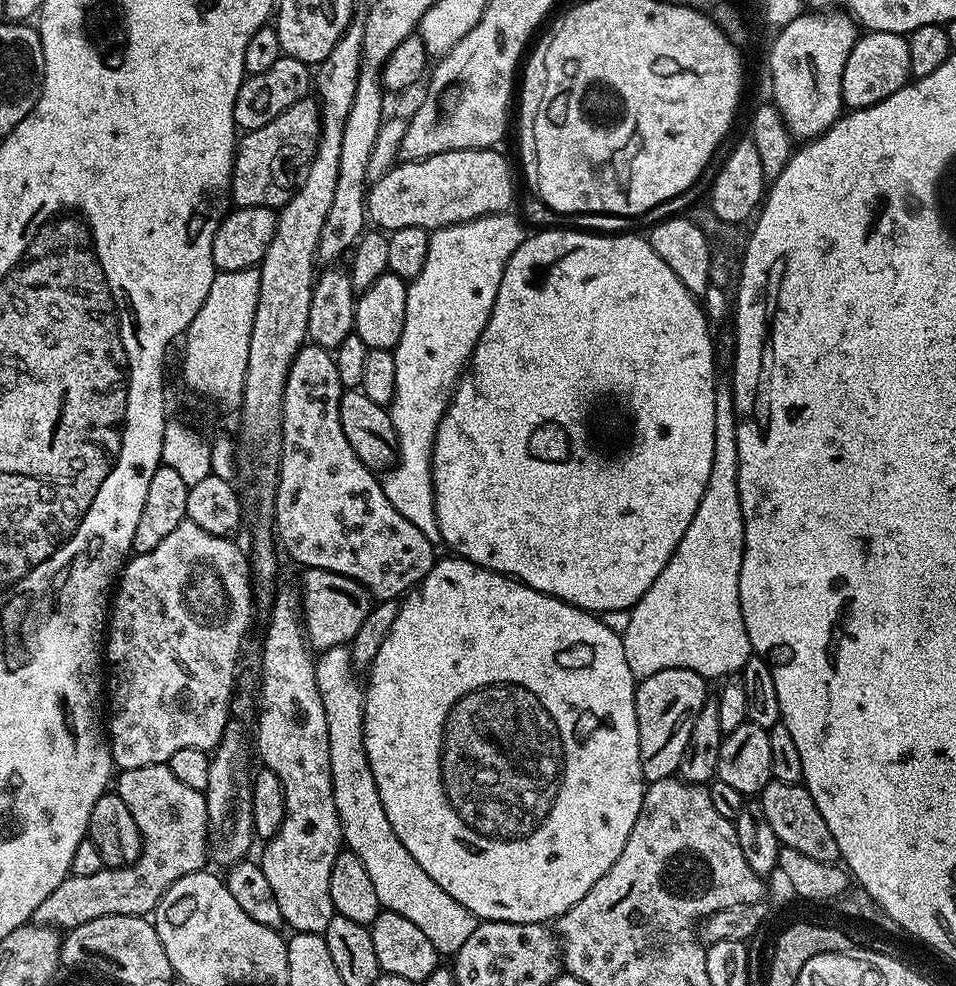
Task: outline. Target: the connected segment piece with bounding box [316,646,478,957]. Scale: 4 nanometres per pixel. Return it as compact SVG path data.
M347 647L330 648L323 653L324 657L316 660L316 677L318 678L318 690L322 694L322 706L326 708L326 726L328 727L328 737L330 738L330 770L332 771L332 789L334 790L334 806L338 810L340 819L340 830L343 843L347 851L358 854L362 858L362 866L370 874L370 879L374 882L374 891L382 901L383 911L402 914L402 918L407 918L409 922L414 922L426 938L434 946L434 950L441 957L451 957L458 950L462 950L466 938L474 934L476 929L477 916L462 902L450 898L418 862L414 862L414 854L402 846L398 834L394 834L394 826L390 826L390 818L386 818L386 810L382 806L382 798L378 794L378 786L374 782L374 774L368 765L366 758L366 746L364 745L364 688L356 681L357 669L352 663L352 653Z

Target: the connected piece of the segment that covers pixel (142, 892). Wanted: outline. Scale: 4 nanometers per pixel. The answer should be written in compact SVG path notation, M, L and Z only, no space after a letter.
M147 764L137 768L123 769L115 777L114 791L126 802L130 814L134 814L134 822L138 822L140 831L140 857L128 868L103 868L98 874L85 876L68 875L49 896L34 910L32 920L37 924L46 924L49 928L67 930L82 926L82 922L90 922L94 918L107 916L142 916L155 913L166 890L178 878L191 872L199 872L209 863L208 854L208 807L206 795L198 790L190 790L190 786L178 782L167 764Z

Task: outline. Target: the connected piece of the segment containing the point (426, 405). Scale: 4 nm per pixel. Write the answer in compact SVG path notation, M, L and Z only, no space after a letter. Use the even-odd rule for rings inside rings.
M511 211L499 212L493 216L435 229L428 238L426 266L422 266L422 270L408 284L406 322L402 326L402 338L394 349L394 398L390 405L392 425L396 431L397 457L395 466L383 473L382 483L386 498L390 498L402 518L410 518L410 522L414 522L414 526L418 526L418 530L422 530L422 534L426 534L433 542L440 540L432 485L434 438L444 412L448 409L448 401L490 318L506 262L510 262L514 250L518 250L520 243L526 239L521 217L512 215Z

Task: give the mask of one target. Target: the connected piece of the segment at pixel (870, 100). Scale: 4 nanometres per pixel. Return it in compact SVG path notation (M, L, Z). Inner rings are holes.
M865 31L857 39L854 50L850 50L850 58L846 58L846 70L842 70L844 108L855 110L874 106L909 83L911 76L908 41L901 33Z

